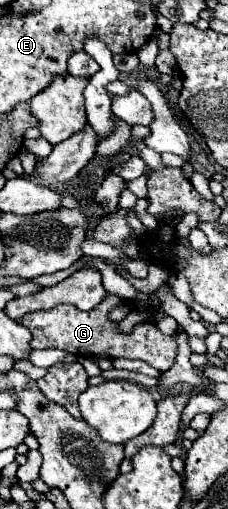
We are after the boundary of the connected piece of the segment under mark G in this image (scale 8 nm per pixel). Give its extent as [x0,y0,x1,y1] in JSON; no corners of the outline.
[20,294,178,372]

